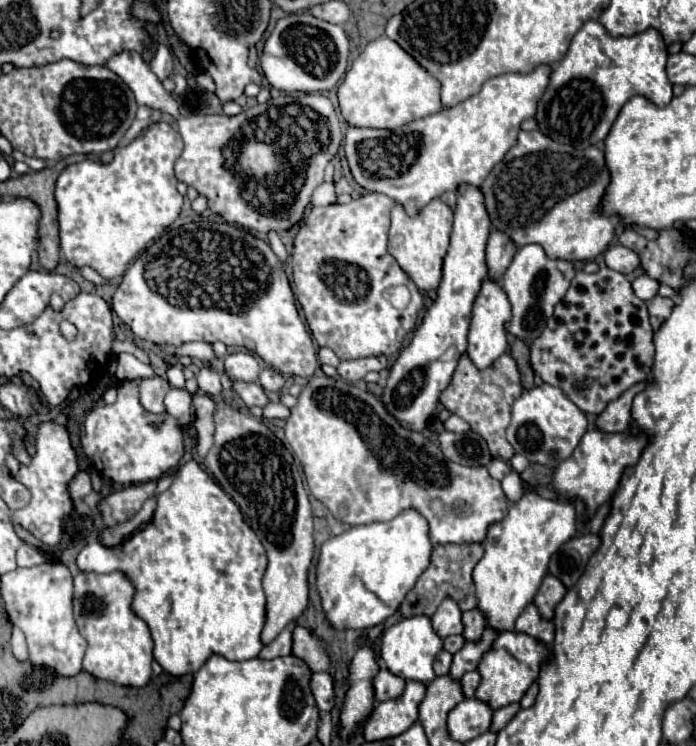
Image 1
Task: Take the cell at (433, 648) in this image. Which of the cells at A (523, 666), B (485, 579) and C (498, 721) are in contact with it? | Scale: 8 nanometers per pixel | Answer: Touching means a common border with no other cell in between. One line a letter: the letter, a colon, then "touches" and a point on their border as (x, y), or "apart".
A: apart
B: apart
C: apart

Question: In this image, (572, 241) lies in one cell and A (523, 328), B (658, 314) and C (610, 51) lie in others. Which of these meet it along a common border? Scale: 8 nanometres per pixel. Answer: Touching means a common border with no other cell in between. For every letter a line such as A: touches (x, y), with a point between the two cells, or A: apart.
A: touches (546, 253)
B: apart
C: touches (563, 142)

